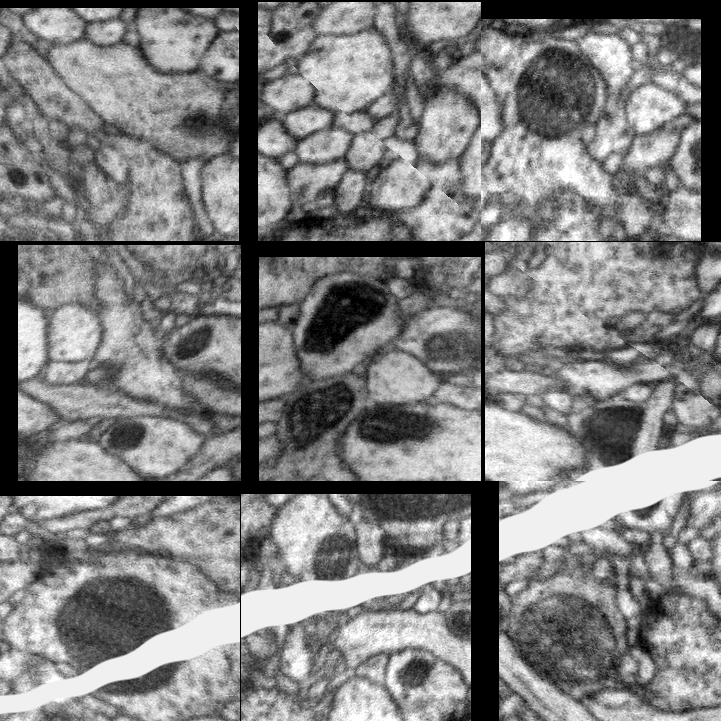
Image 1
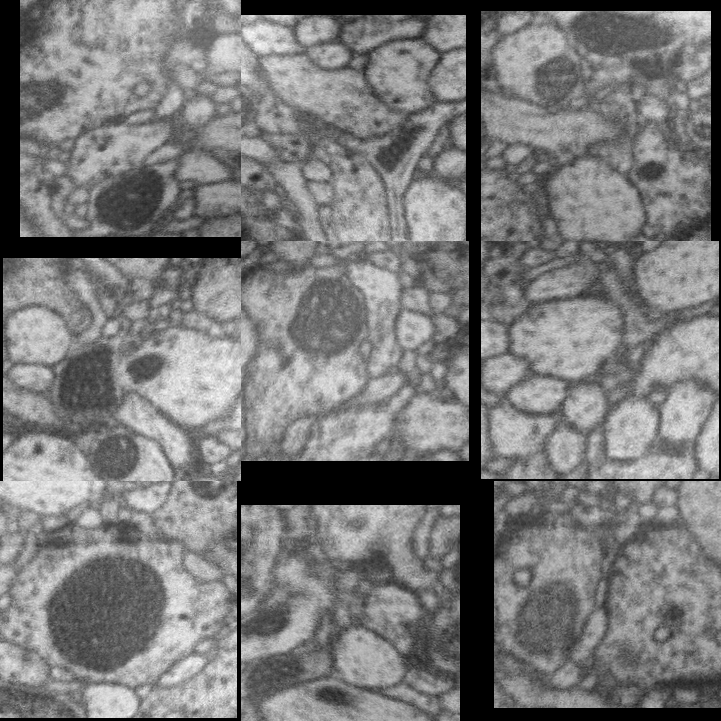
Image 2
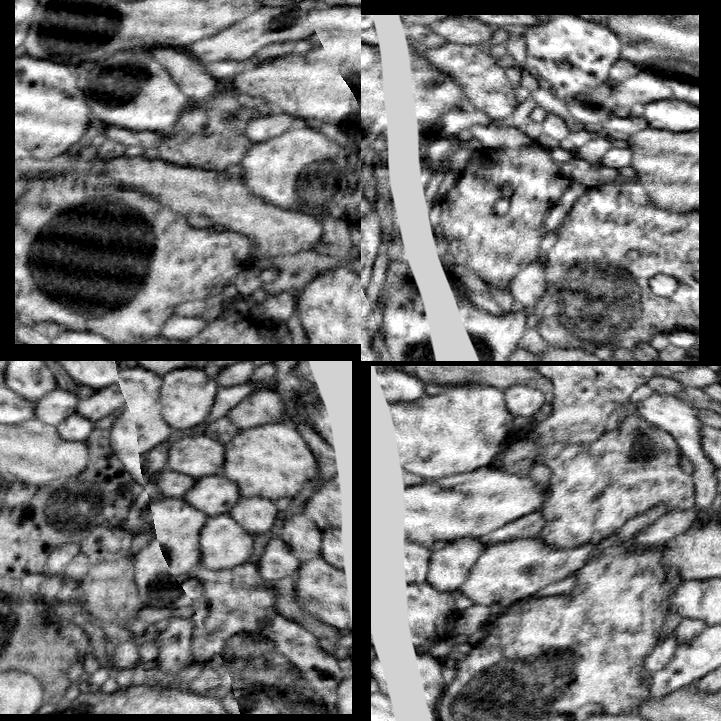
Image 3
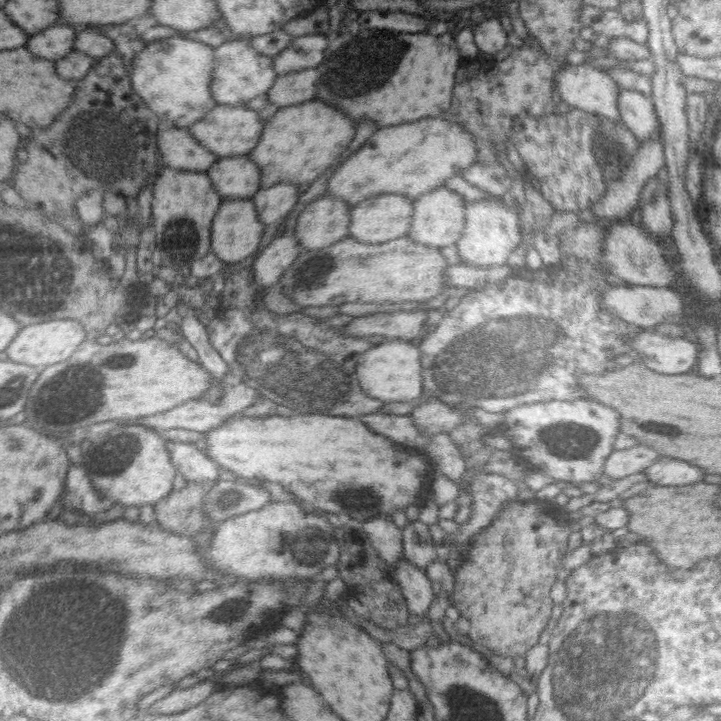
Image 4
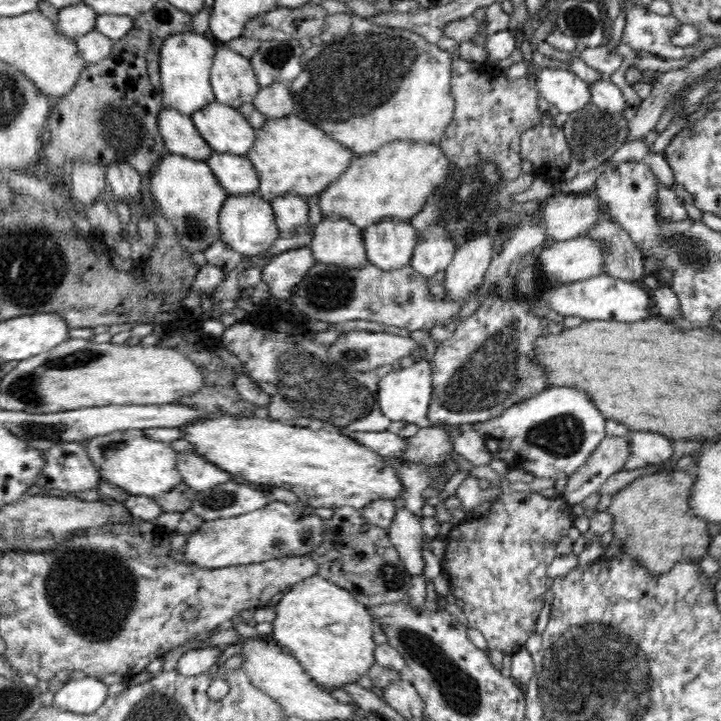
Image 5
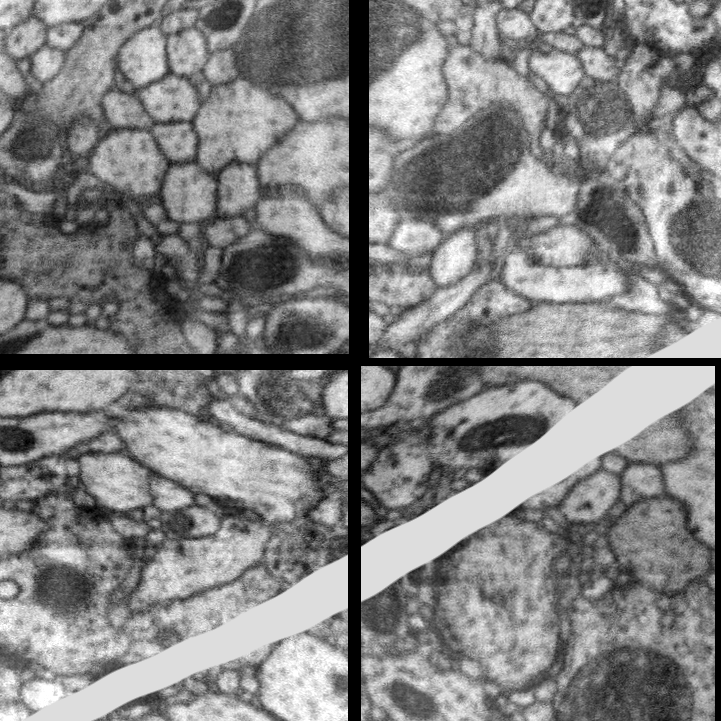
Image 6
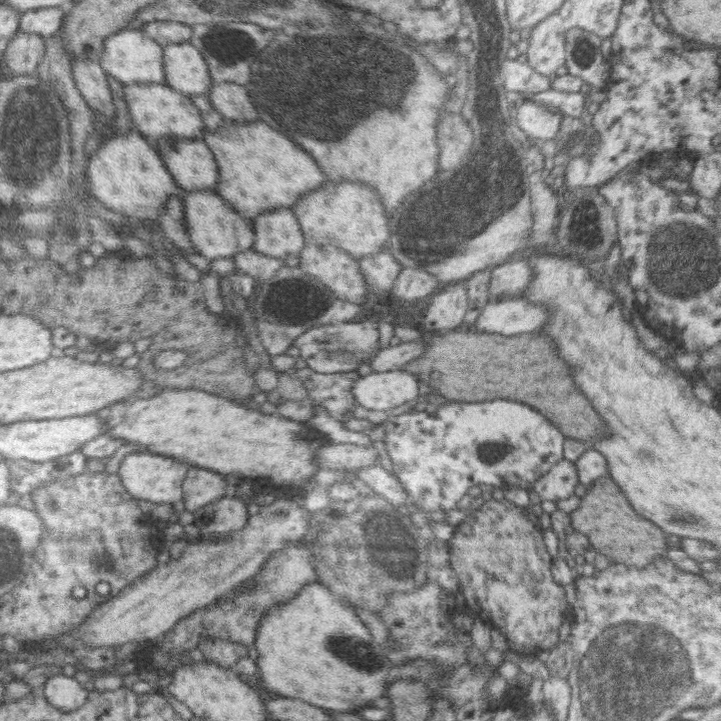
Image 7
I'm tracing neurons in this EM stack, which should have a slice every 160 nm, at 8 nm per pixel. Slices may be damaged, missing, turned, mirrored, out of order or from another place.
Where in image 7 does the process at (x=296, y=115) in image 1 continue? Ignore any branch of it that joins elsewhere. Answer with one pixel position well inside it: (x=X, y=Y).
(x=191, y=165)

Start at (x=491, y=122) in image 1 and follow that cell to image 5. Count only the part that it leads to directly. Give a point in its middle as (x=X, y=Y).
(x=394, y=184)

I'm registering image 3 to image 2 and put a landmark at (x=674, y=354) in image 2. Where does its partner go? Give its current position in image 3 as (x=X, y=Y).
(x=449, y=501)

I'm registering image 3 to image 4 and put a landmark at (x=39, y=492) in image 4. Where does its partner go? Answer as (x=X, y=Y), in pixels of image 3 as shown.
(x=49, y=126)

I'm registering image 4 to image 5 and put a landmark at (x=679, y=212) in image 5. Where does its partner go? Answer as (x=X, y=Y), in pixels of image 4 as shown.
(x=720, y=272)

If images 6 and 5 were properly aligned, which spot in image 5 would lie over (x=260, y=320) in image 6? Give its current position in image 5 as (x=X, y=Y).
(x=305, y=347)

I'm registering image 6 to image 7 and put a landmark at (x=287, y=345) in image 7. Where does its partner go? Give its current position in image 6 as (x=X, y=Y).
(x=237, y=336)

